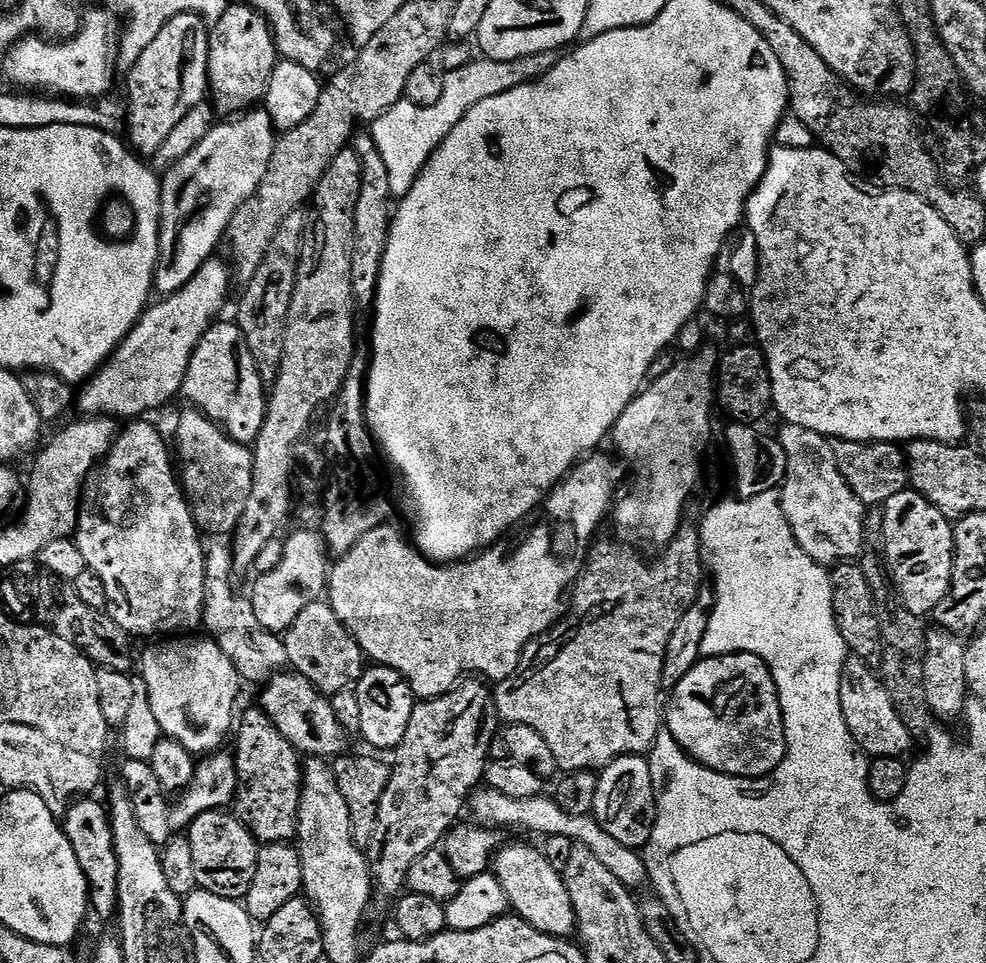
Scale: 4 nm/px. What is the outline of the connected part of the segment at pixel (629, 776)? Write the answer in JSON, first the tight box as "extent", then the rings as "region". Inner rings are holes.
{"extent":[591,756,656,850],"region":[[[619,756],[613,764],[608,764],[599,773],[591,815],[606,830],[606,834],[618,838],[622,846],[642,850],[652,840],[652,828],[656,825],[656,791],[650,778],[650,766],[644,756]]]}

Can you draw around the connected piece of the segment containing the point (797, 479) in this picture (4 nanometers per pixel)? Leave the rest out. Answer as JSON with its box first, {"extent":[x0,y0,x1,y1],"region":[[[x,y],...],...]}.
{"extent":[778,423,864,566],"region":[[[785,423],[778,435],[778,441],[785,452],[785,464],[782,469],[784,485],[778,488],[780,505],[784,511],[786,522],[802,550],[814,562],[825,566],[837,562],[852,562],[864,548],[864,504],[856,497],[856,488],[842,478],[835,458],[832,457],[832,444],[829,437],[818,434],[814,430],[806,430],[806,426],[794,426]]]}

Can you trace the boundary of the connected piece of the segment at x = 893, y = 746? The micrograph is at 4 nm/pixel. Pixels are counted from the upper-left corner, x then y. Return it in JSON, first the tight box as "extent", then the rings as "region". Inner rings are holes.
{"extent":[841,654,914,757],"region":[[[859,654],[849,655],[844,664],[841,678],[841,704],[842,715],[846,726],[857,739],[858,746],[864,751],[865,756],[907,757],[907,752],[912,748],[914,734],[902,722],[890,694],[886,690],[884,681],[874,671],[867,659]]]}

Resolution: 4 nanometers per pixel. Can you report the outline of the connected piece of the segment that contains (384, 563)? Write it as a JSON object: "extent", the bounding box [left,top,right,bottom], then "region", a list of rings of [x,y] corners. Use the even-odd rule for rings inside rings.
{"extent":[327,455,613,701],"region":[[[589,455],[558,481],[542,505],[540,521],[517,548],[511,544],[511,539],[505,538],[471,558],[459,562],[433,562],[393,526],[370,530],[354,550],[331,565],[327,603],[356,639],[365,657],[373,665],[398,670],[412,687],[412,695],[417,701],[433,700],[451,692],[458,683],[456,672],[470,672],[466,674],[492,680],[488,682],[513,676],[525,646],[549,632],[561,619],[566,593],[584,570],[600,523],[607,516],[609,519],[613,511],[612,460],[600,455]]]}

